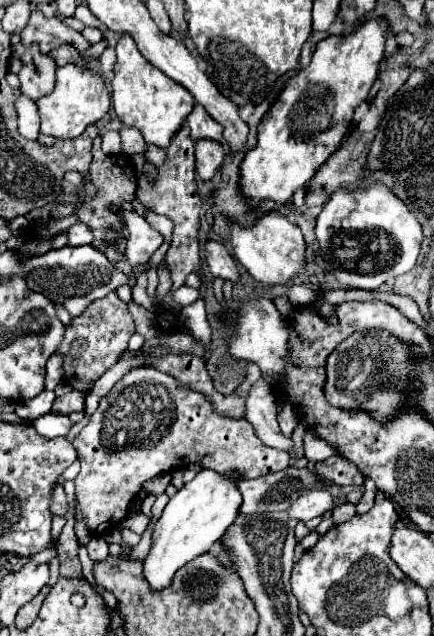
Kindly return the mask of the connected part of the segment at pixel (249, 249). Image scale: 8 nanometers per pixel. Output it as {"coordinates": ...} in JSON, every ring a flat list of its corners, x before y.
{"coordinates":[[278,212,262,214,254,226,242,226,234,220,228,220,230,228,230,244,236,260,248,270,248,274,264,284,286,284,304,268,304,252,306,242,296,224,288,222,286,216]]}

